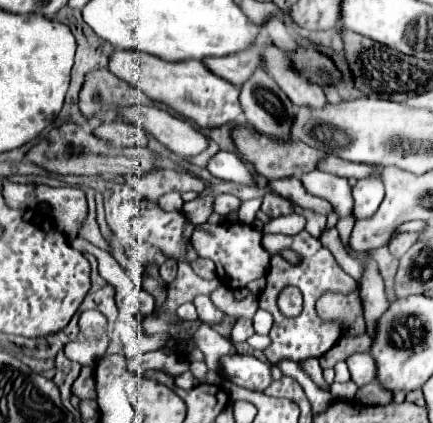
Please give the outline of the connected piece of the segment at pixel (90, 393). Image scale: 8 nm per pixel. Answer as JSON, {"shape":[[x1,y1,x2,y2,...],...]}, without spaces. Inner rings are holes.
{"shape":[[83,366,79,378,75,380,75,384,73,384,73,388,71,388,71,392,73,392,77,398,81,398,81,400,85,400,85,398,95,400,95,398,97,398,97,394,95,394,95,392,97,392,97,390,95,390,95,376,93,376,93,368,91,368,91,366]]}

